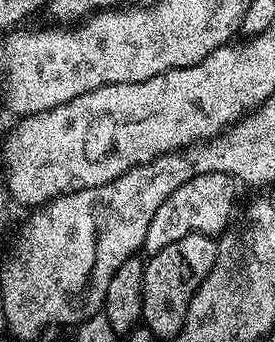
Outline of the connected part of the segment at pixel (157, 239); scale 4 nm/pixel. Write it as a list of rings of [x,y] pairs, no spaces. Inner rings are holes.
[[[222,178],[219,181],[218,188],[187,186],[180,190],[172,190],[172,194],[166,199],[164,206],[160,206],[160,210],[156,210],[156,214],[152,218],[152,226],[146,235],[145,251],[150,254],[159,252],[164,250],[164,246],[168,246],[172,242],[180,242],[180,238],[193,232],[217,237],[231,227],[230,215],[234,212],[235,181],[230,178]]]

